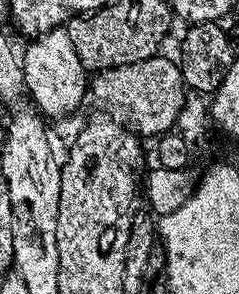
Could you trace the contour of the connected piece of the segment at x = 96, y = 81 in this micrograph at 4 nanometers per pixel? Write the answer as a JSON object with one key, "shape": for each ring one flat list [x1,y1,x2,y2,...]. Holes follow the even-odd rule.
{"shape":[[156,56,137,64,100,70,90,79,89,94,105,106,106,115,134,128,140,135,158,136,176,129,187,90,179,63,174,57],[136,126,136,127,135,127]]}

